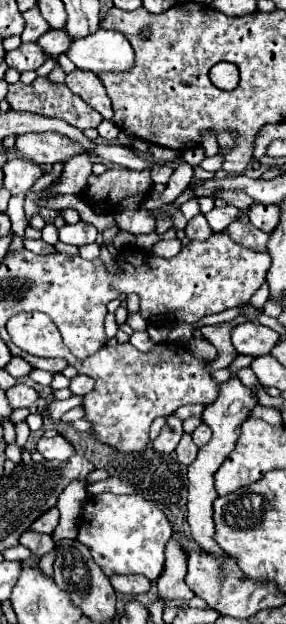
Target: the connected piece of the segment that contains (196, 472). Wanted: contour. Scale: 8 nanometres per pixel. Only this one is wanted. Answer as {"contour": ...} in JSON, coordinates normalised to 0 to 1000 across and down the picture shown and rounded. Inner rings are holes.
{"contour":[[[804,603],[790,612],[769,615],[762,635],[741,647],[727,647],[706,660],[713,679],[741,686],[741,702],[720,715],[699,718],[685,737],[657,747],[657,840],[671,849],[671,862],[699,872],[706,881],[727,881],[734,888],[769,888],[769,875],[748,865],[748,837],[741,837],[741,804],[755,801],[755,785],[748,785],[748,756],[769,750],[769,744],[790,737],[790,731],[818,721],[839,679],[874,667],[895,641],[874,635],[874,625],[825,606]]]}

